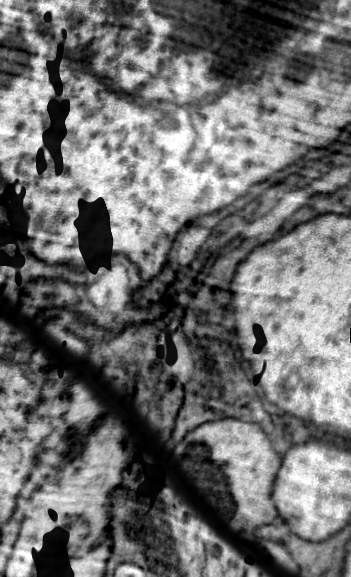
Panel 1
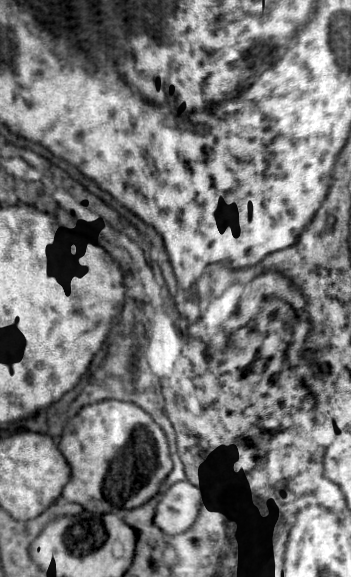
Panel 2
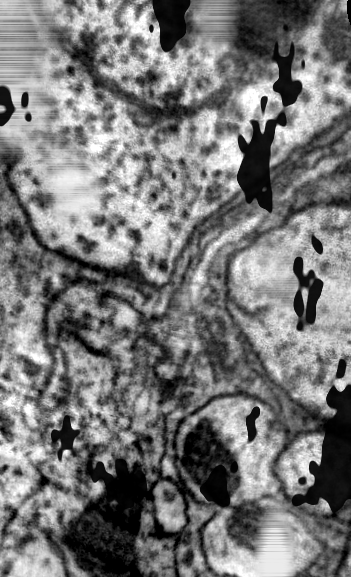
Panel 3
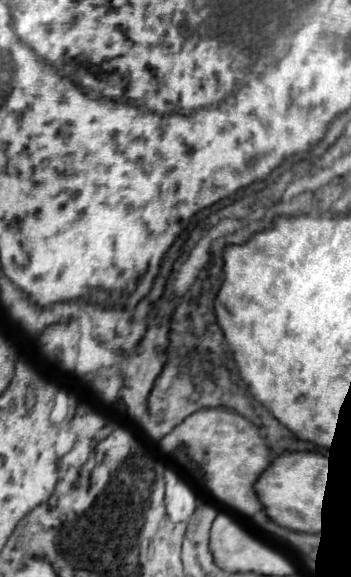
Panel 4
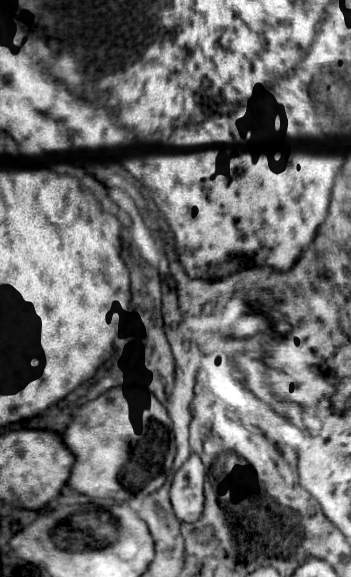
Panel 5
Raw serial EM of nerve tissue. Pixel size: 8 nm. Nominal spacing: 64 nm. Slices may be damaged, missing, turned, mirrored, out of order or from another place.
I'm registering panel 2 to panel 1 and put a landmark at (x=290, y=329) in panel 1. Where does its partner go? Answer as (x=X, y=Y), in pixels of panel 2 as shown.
(x=47, y=322)

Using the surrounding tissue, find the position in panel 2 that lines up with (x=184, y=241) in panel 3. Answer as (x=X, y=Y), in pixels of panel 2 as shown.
(x=165, y=244)

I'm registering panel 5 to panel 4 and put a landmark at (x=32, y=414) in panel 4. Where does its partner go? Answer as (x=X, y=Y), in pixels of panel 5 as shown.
(x=341, y=419)

